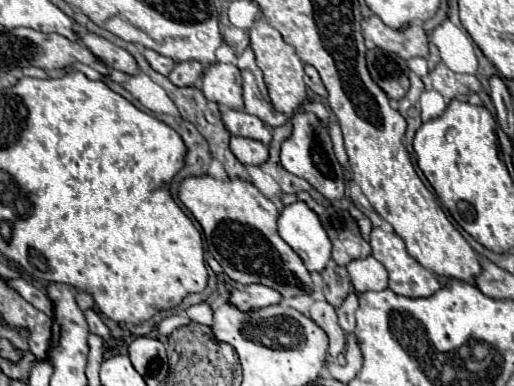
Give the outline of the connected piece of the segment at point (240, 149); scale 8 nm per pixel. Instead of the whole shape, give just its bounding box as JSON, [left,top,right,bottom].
[231,136,269,166]

